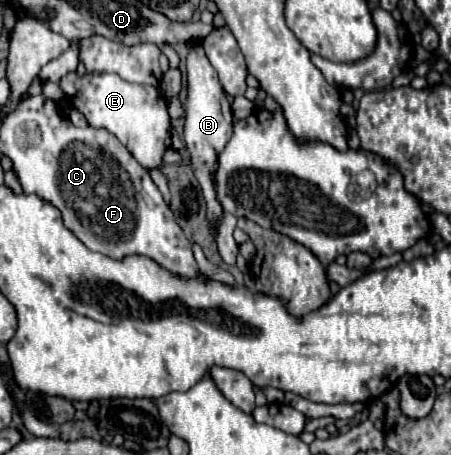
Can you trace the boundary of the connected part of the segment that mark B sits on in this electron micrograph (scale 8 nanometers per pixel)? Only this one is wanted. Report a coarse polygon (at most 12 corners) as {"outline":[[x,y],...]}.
{"outline":[[200,42],[186,56],[184,142],[208,202],[210,174],[232,136],[232,108]]}

